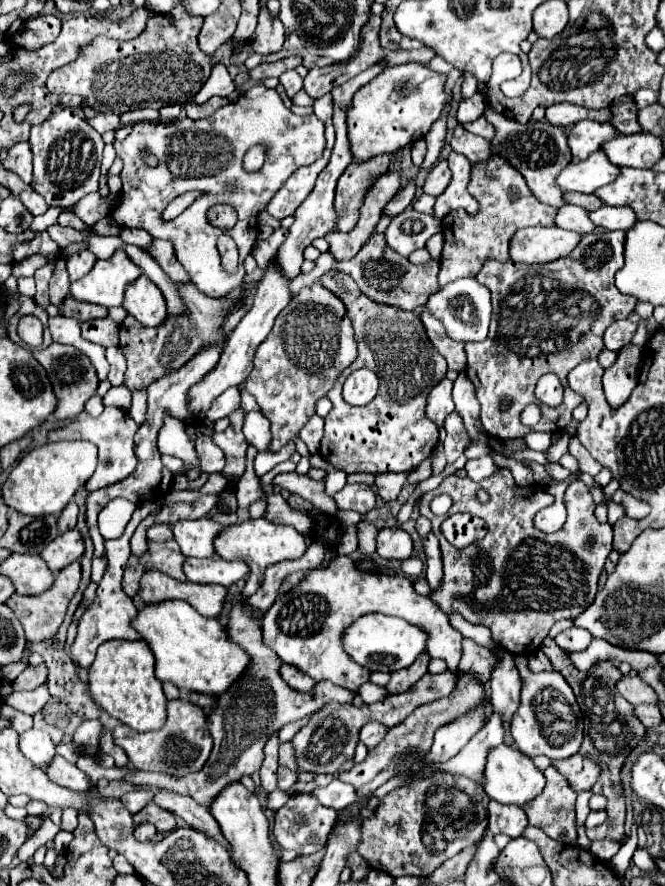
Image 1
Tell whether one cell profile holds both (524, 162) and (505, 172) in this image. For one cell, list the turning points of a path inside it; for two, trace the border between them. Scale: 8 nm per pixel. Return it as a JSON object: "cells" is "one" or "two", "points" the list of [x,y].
{"cells":"two","points":[[493,155],[499,154],[506,157],[509,163],[512,163],[515,169],[523,175],[533,195],[539,201],[551,207],[556,207],[558,210]]}

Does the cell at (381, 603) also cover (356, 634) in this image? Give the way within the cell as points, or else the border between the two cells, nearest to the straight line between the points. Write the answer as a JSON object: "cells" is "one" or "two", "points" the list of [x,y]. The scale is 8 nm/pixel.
{"cells":"two","points":[[346,651],[343,641],[344,632],[357,619],[363,618],[363,615],[368,614],[383,614],[396,617]]}

